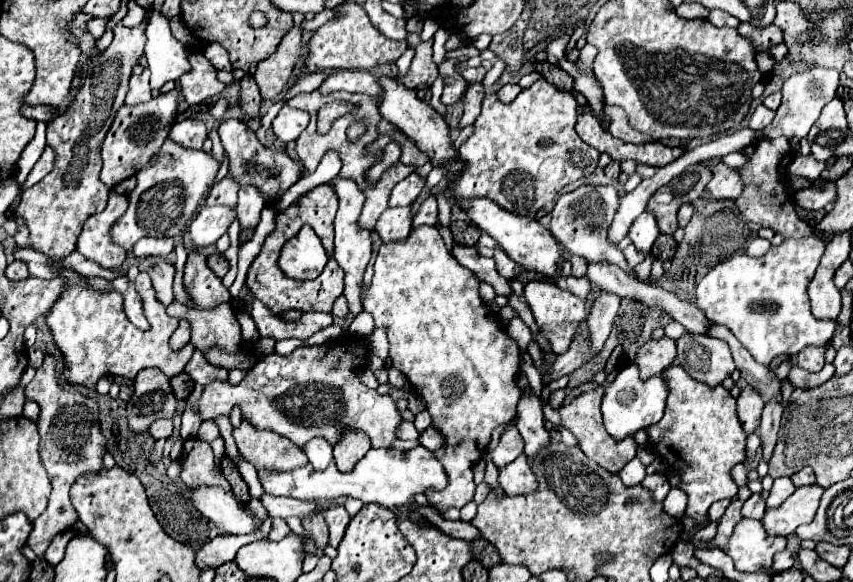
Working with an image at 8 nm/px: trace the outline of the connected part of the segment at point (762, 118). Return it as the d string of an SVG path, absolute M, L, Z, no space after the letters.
M761 104L761 106L757 106L755 112L751 114L749 128L751 128L751 130L763 130L765 126L769 126L769 124L773 122L773 118L775 118L775 112L769 110L769 108L765 108L765 106Z

